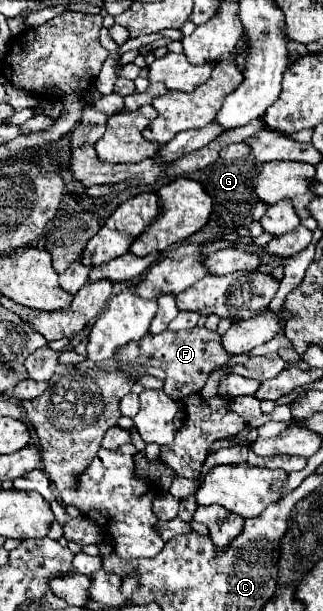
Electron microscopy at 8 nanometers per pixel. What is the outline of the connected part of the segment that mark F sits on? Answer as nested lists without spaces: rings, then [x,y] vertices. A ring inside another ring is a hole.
[[[193,327],[189,331],[163,331],[159,335],[145,335],[141,341],[133,341],[133,345],[125,345],[121,353],[117,353],[115,359],[119,361],[145,361],[149,367],[159,367],[167,373],[163,391],[175,399],[181,401],[189,393],[197,393],[203,389],[205,381],[209,379],[211,371],[219,365],[227,363],[229,355],[221,349],[221,337],[217,331],[209,331],[207,327]]]

